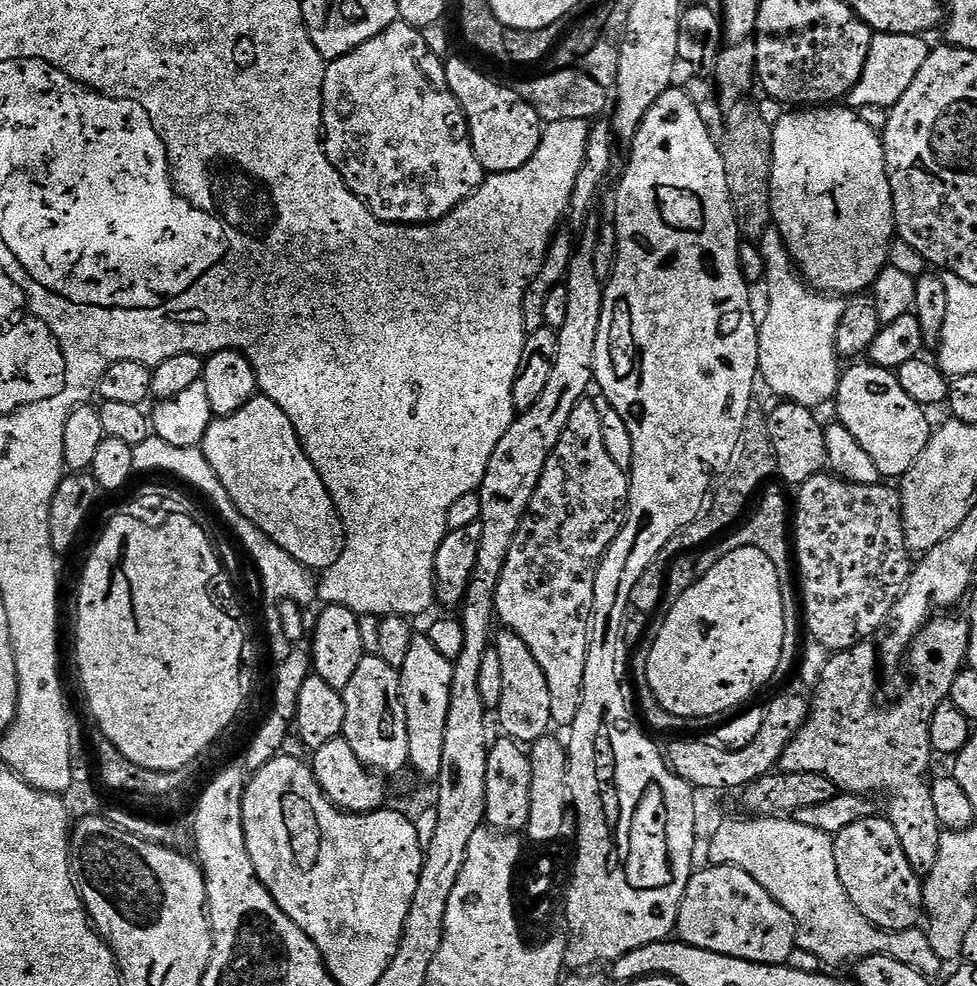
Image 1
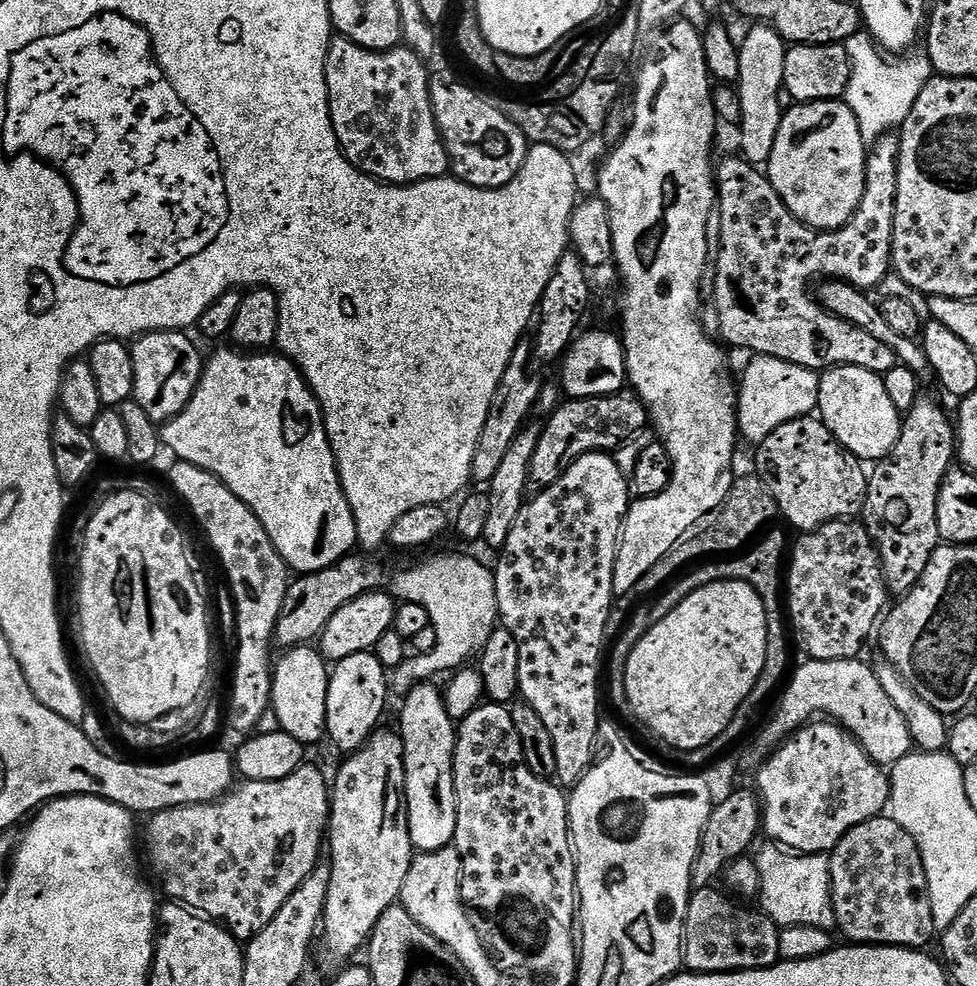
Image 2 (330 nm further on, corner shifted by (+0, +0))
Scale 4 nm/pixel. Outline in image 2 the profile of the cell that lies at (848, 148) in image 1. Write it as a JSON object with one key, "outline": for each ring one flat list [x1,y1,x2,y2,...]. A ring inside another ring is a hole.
{"outline":[[843,99,819,100,813,104,797,103,781,115,778,138,774,138,766,175,782,202,798,220,821,232,835,232,856,213,862,202,865,167,866,145,850,106,846,106]]}

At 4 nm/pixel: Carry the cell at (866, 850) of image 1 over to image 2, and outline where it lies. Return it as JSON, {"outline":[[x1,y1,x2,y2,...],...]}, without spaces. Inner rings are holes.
{"outline":[[881,814,862,822,862,826,854,826,854,830,850,830,845,834,838,842,838,846,832,849,828,865,830,866,830,878,832,879,832,905,836,911,836,928,839,931,844,931,852,939,849,941,853,945,924,950,929,947,927,944,932,939,937,939,938,933,934,926,934,914,930,910,930,890,926,882,926,870,922,866,922,854,918,854,918,846,914,842,914,838,910,838,910,834,906,834,906,830,902,826,898,826,898,822,894,822,891,815]]}

